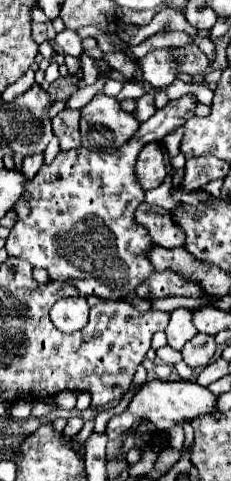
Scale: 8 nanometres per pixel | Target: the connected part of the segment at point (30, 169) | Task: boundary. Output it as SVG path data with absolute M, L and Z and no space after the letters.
M34 154L34 156L26 156L24 160L22 160L22 174L30 180L30 178L34 178L34 174L38 172L42 168L42 154Z

